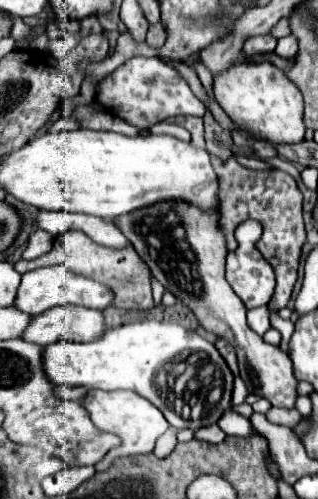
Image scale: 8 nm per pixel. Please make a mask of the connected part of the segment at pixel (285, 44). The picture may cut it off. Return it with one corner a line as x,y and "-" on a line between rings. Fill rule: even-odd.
290,34
290,36
284,36
278,40
278,46
276,46
276,54
284,60
288,60
290,64
294,62
296,58
296,52
298,52
298,40

